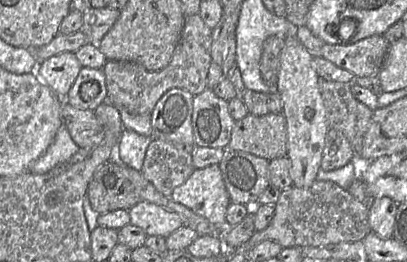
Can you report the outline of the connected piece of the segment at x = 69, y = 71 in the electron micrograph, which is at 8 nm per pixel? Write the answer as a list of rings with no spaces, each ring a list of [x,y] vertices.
[[[66,51],[38,61],[35,71],[54,92],[65,97],[81,68],[75,53]]]

